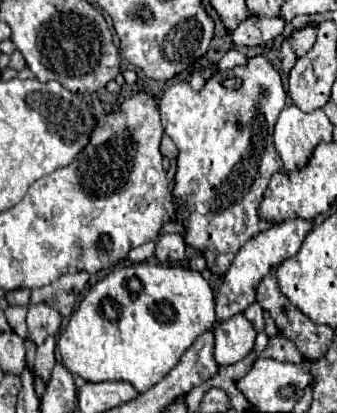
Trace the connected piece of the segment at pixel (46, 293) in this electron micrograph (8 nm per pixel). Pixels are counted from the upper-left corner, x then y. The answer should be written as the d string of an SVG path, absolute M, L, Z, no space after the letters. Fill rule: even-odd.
M76 272L76 274L64 274L56 282L52 282L46 288L34 288L30 302L40 304L48 302L52 308L56 308L62 316L70 316L70 312L76 308L82 292L86 290L88 284L88 274L86 272Z

